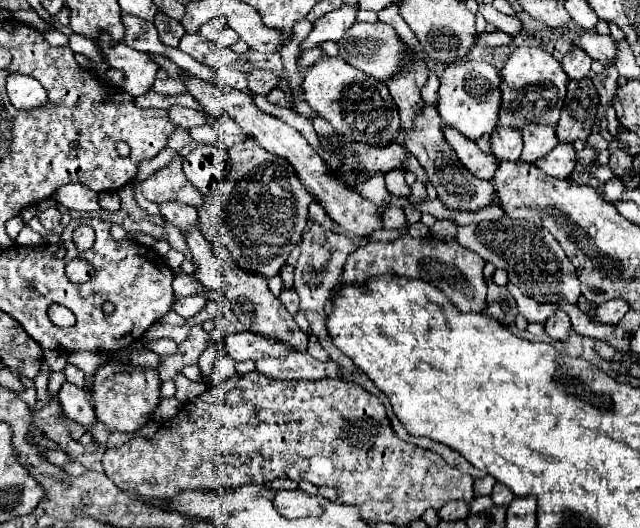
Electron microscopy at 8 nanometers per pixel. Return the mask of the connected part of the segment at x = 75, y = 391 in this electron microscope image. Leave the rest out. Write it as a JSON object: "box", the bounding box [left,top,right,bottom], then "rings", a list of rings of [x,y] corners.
{"box":[58,382,98,430],"rings":[[[66,382],[58,392],[58,402],[62,404],[66,416],[84,426],[86,430],[92,430],[96,426],[98,418],[94,414],[92,402],[88,400],[88,394],[82,388]]]}

